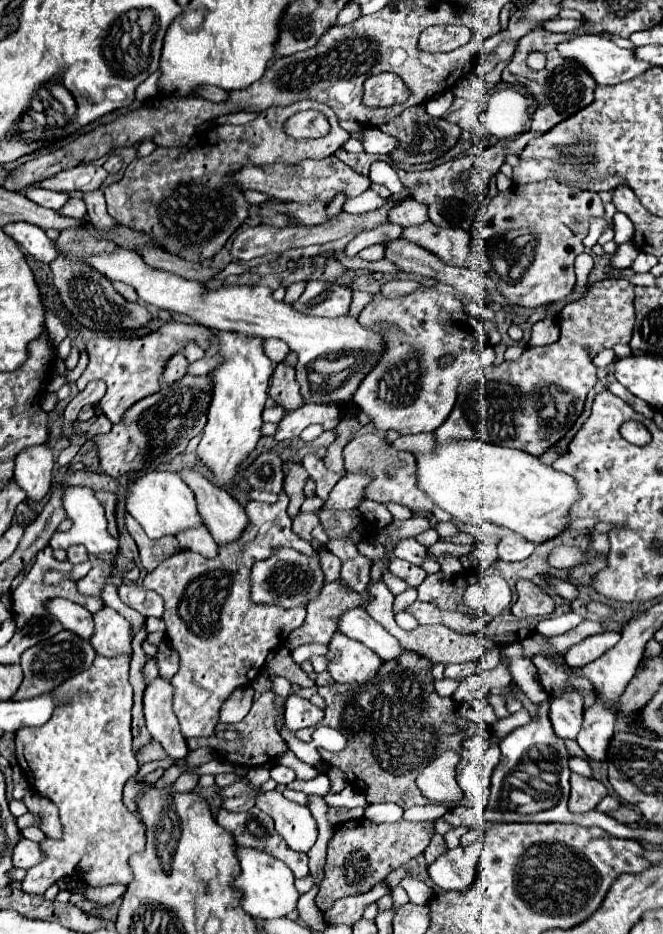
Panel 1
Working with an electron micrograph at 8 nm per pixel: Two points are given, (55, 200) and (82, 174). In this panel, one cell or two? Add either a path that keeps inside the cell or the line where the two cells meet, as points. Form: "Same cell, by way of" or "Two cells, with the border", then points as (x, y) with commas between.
Two cells, with the border (36, 186), (48, 190), (55, 190), (58, 192), (69, 192), (72, 194)

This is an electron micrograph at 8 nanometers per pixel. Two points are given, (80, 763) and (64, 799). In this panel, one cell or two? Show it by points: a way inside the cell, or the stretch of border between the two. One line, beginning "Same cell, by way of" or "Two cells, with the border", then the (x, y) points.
Same cell, by way of (82, 786)

